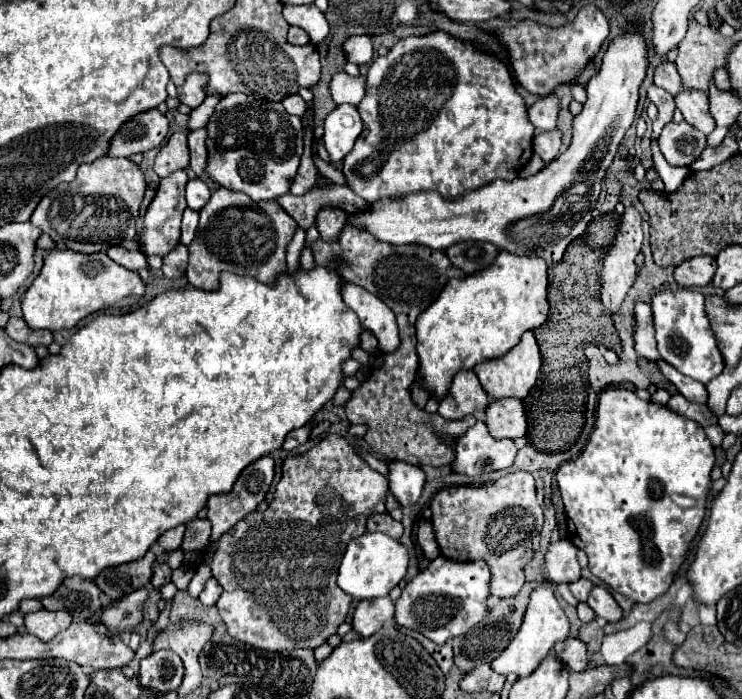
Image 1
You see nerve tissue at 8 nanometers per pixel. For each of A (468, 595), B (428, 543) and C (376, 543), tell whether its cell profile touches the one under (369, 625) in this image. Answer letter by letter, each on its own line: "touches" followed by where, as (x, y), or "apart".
A: touches (394, 612)
B: apart
C: touches (373, 598)

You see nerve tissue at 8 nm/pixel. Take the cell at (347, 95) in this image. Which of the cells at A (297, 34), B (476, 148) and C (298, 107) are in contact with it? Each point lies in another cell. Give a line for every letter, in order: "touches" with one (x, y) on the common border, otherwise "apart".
A: apart
B: touches (365, 92)
C: apart

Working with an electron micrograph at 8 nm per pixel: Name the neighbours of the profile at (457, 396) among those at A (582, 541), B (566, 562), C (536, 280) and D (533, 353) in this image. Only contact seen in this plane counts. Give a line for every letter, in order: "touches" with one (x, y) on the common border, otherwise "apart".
A: apart
B: apart
C: touches (452, 377)
D: touches (480, 384)

